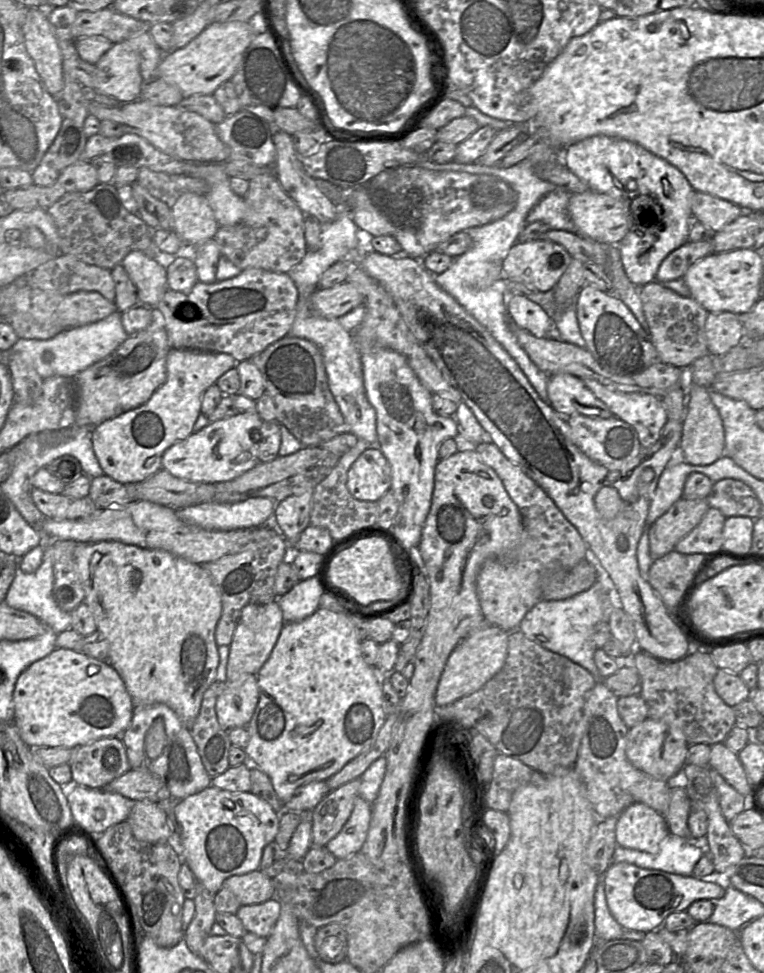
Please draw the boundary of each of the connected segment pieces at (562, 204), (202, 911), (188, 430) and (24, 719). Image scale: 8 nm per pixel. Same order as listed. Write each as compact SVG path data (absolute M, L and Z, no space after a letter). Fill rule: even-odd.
M557 188L544 196L528 213L526 224L541 221L550 229L577 233L568 213L571 193Z
M197 883L195 914L188 928L185 930L185 941L194 954L200 955L200 949L206 938L211 935L211 928L216 922L216 908L214 894Z
M171 348L166 357L166 380L150 399L91 429L93 450L104 474L126 485L143 481L162 469L165 450L193 433L204 392L236 363L226 353Z
M55 648L21 672L15 684L13 702L14 723L21 739L28 746L70 749L100 738L115 737L129 727L135 708L124 681L108 661L97 660L81 651L66 648Z

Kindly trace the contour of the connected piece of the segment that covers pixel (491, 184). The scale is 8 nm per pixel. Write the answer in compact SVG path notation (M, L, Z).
M419 166L385 169L366 185L375 207L393 225L392 236L400 244L402 253L415 259L423 259L438 244L457 232L503 218L514 209L517 200L516 192L510 184L495 176L458 171L433 171Z

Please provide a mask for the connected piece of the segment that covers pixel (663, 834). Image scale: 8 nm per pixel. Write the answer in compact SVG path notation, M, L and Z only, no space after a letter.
M634 803L617 816L615 835L617 846L657 854L670 832L663 815L643 803Z

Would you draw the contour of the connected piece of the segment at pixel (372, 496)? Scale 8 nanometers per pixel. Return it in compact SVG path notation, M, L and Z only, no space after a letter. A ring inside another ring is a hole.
M378 446L367 448L347 473L347 488L360 501L379 501L391 489L391 467Z

